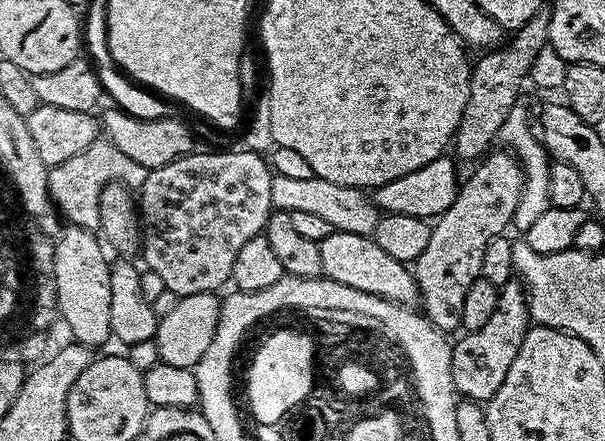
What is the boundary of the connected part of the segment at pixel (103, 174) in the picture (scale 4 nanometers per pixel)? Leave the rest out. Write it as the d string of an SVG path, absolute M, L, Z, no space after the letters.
M98 140L83 148L79 156L71 156L71 160L63 160L63 164L50 169L49 194L66 223L96 231L101 225L99 200L108 182L123 182L130 188L140 188L145 183L146 173L143 164L137 164L135 160L131 160L131 156L119 152L113 142Z

